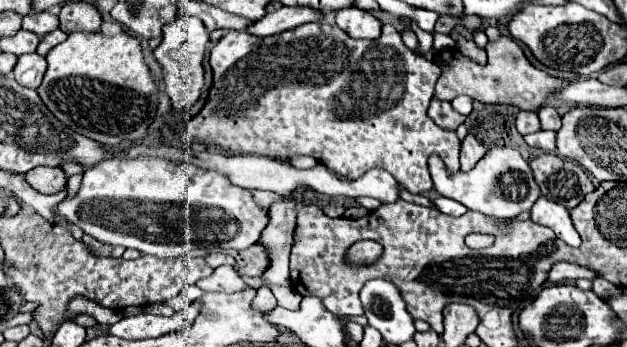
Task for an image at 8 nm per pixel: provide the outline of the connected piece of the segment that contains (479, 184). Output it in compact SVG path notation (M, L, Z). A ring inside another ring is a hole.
M496 147L496 149L490 149L486 153L484 159L478 161L478 165L468 171L468 173L462 173L458 171L456 175L448 173L444 169L444 163L432 155L430 159L430 173L432 173L432 181L434 181L434 187L440 195L444 197L450 197L450 199L456 199L460 201L462 205L466 205L468 209L472 211L480 211L484 215L490 215L490 217L496 217L496 219L514 219L518 213L522 211L530 211L532 203L540 197L540 187L536 185L534 177L532 177L532 169L530 165L522 159L522 155L516 151L516 149L510 149L510 147ZM508 171L520 171L524 175L524 181L528 185L528 195L522 199L522 201L510 201L506 195L504 195L504 187L500 185L500 175L508 173Z

